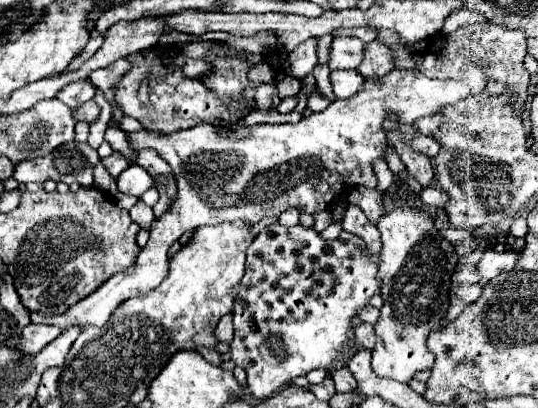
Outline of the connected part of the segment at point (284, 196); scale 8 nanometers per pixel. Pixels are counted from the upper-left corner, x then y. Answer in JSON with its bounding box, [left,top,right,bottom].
[32,67,484,331]

